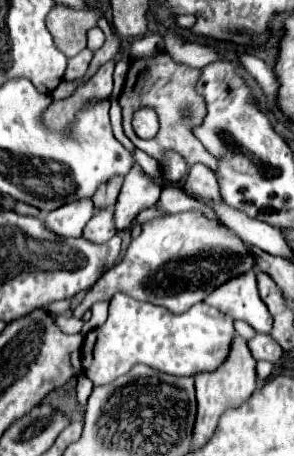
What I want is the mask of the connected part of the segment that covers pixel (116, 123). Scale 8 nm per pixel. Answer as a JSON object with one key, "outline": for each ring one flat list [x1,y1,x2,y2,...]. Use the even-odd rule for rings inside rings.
{"outline":[[118,98,111,100,110,106,109,115,113,134,116,139,130,152,130,154,133,155,135,146,124,134,121,107]]}

